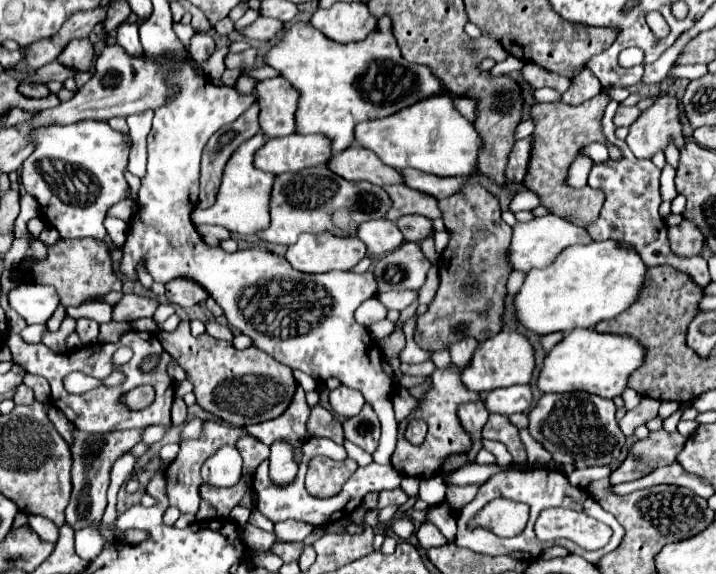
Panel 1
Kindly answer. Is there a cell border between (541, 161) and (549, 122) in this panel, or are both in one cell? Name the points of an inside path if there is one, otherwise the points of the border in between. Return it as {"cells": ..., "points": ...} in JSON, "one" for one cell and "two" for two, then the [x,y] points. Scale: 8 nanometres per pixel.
{"cells":"one","points":[[552,143]]}

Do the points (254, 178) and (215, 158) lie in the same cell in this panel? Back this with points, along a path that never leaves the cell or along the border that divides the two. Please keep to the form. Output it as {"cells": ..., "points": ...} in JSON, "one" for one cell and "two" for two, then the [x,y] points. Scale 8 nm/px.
{"cells":"two","points":[[197,208],[209,209],[214,205],[228,159],[246,139],[250,139],[257,132],[261,132]]}

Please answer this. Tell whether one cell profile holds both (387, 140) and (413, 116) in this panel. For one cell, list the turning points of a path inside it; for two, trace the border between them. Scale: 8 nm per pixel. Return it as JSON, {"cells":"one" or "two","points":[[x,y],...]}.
{"cells":"one","points":[[401,131]]}

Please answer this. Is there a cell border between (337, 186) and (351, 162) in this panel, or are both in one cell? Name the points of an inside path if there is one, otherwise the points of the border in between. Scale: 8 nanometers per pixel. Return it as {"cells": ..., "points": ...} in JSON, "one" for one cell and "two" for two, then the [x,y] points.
{"cells":"two","points":[[327,166],[333,172],[336,172],[336,175],[344,176],[344,179],[357,182],[369,181],[384,188]]}

